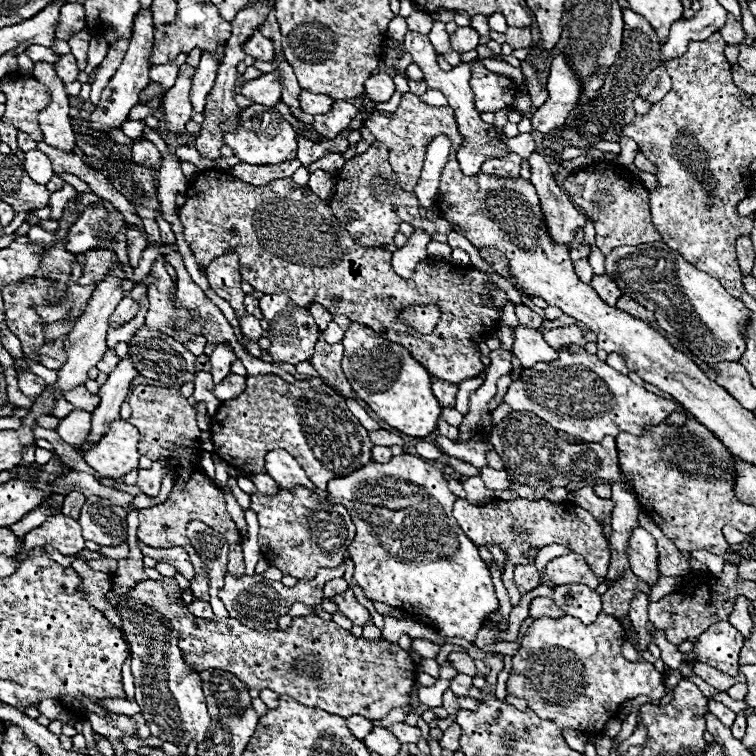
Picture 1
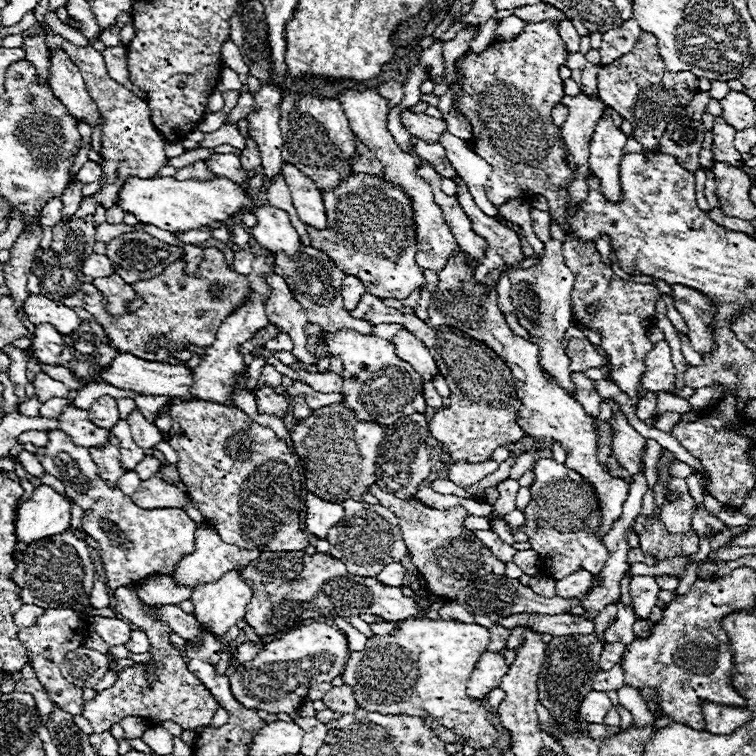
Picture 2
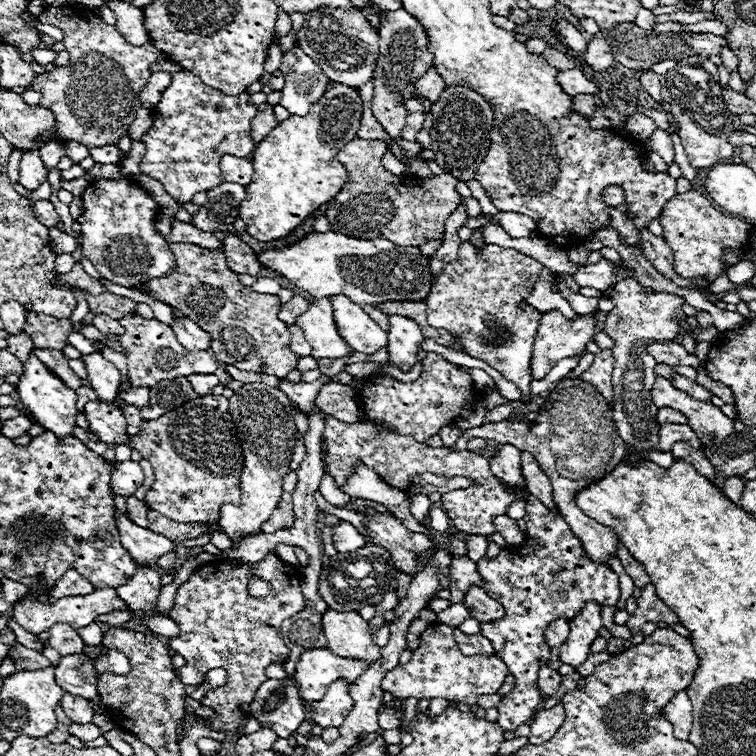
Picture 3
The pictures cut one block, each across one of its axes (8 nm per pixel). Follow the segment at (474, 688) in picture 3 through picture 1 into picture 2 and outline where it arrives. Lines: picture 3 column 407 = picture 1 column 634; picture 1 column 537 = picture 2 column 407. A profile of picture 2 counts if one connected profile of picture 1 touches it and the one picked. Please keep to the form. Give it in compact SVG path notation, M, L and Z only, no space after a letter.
M406 618L400 624L398 634L374 636L366 642L366 648L360 652L350 652L350 658L344 668L344 682L354 688L354 698L360 708L380 714L410 714L410 716L434 716L440 726L448 728L456 736L462 736L474 748L486 748L498 740L496 728L486 718L485 699L473 699L466 694L466 682L474 670L476 660L490 642L490 632L478 624L464 624L458 620L428 620L428 618Z

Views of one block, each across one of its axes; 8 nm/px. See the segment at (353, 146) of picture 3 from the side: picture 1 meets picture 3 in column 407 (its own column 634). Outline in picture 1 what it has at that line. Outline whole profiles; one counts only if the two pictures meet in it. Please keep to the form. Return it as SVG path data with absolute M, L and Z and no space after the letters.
M598 162L588 164L580 170L574 170L564 182L562 188L570 194L572 202L576 202L588 218L594 220L596 226L596 246L602 254L610 254L618 246L638 246L646 242L660 242L662 236L656 232L648 206L648 190L640 182L636 174L626 170L624 166Z

